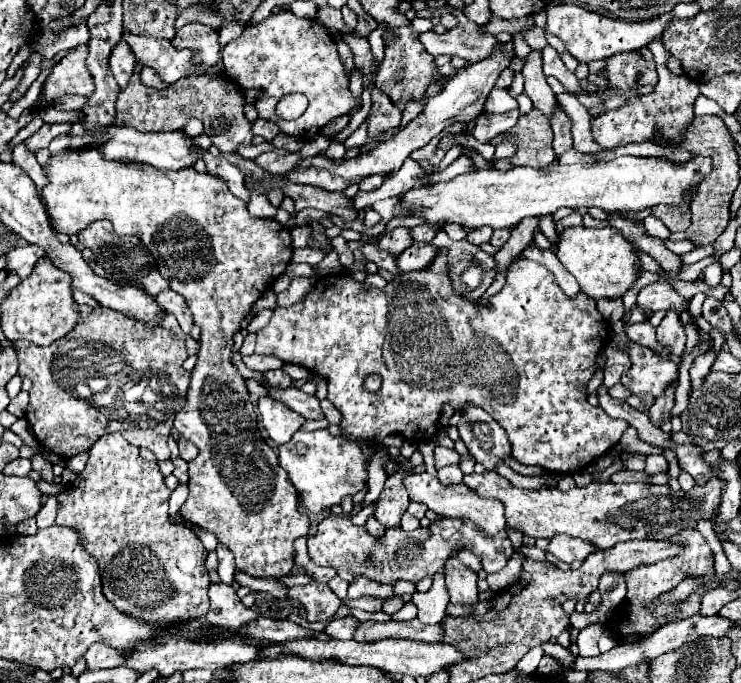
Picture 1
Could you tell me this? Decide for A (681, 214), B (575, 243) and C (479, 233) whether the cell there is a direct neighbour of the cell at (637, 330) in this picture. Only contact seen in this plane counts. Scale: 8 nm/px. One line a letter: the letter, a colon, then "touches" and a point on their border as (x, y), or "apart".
A: apart
B: apart
C: apart

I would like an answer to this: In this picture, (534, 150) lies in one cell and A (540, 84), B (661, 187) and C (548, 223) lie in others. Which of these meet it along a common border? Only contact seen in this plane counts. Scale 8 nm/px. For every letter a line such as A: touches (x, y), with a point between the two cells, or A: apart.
A: touches (543, 112)
B: touches (536, 168)
C: apart

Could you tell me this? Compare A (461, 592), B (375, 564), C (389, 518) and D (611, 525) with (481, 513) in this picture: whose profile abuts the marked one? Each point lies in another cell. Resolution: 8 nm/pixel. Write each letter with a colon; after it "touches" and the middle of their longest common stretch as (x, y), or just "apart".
A: apart
B: touches (474, 523)
C: touches (405, 488)
D: touches (489, 498)

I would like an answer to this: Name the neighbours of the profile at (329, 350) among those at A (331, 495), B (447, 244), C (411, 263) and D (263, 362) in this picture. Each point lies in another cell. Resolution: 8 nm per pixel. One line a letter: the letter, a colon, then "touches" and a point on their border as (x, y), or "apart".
A: touches (350, 438)
B: touches (450, 280)
C: touches (428, 268)
D: touches (272, 355)

